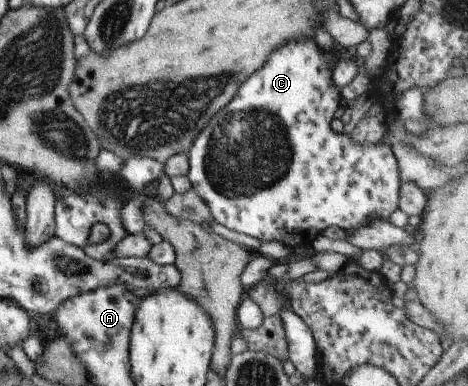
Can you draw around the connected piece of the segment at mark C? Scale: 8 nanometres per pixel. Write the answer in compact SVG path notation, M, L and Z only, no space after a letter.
M296 41L296 43L286 43L282 47L278 47L276 51L272 51L272 55L268 55L268 61L262 65L260 71L252 73L240 87L236 97L230 101L230 105L226 105L224 109L220 109L210 121L208 125L200 130L200 133L194 138L187 154L187 172L192 191L204 201L204 205L208 207L212 219L216 223L223 225L230 231L236 233L244 233L258 239L260 242L275 241L282 243L284 247L288 247L292 251L295 247L304 248L311 245L316 235L321 234L325 227L339 227L345 230L345 233L352 233L360 227L364 227L370 219L388 219L392 211L397 208L398 201L398 166L391 151L391 146L378 143L354 143L352 137L346 134L339 134L330 128L332 114L339 104L339 89L332 85L332 69L336 63L336 56L333 47L330 47L328 53L320 53L316 49L316 45L312 41Z

